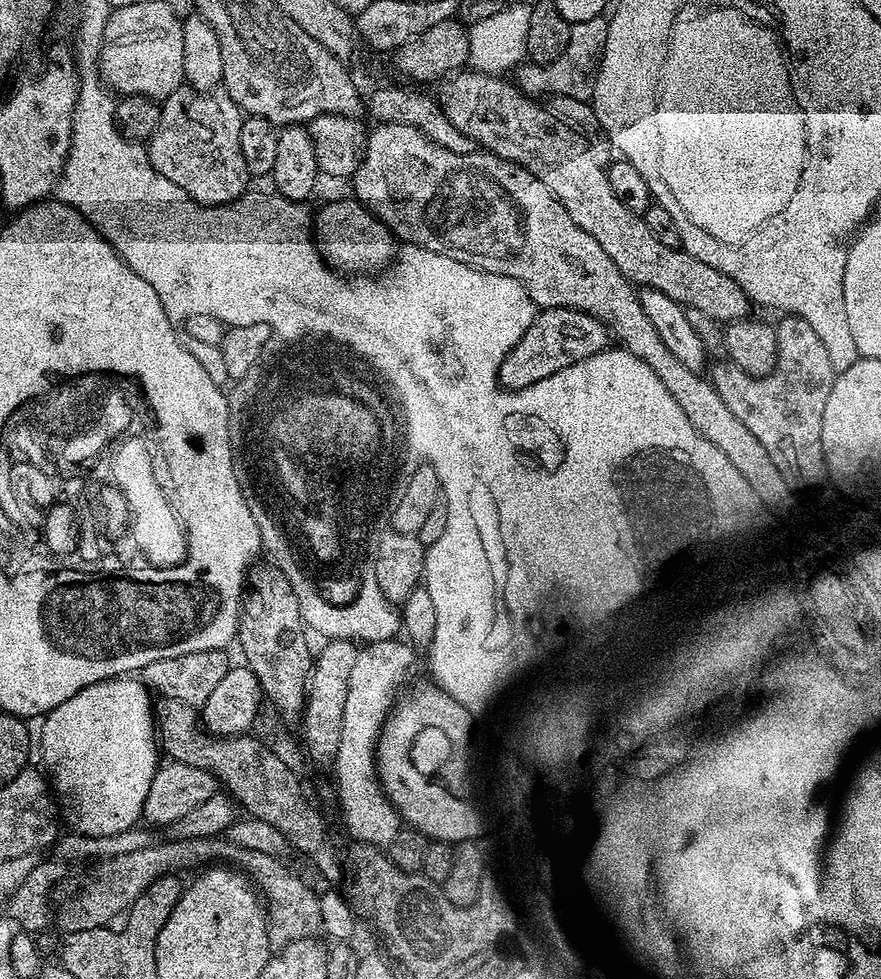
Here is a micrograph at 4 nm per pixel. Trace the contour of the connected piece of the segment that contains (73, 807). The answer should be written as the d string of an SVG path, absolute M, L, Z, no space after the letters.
M113 678L78 690L78 694L74 694L74 698L66 698L66 702L62 702L53 712L47 713L43 717L42 723L44 725L40 728L40 736L38 732L38 752L40 748L41 754L44 755L45 766L43 765L43 767L50 777L51 791L58 801L58 808L62 813L63 823L65 820L69 824L67 827L71 831L81 832L83 836L113 836L137 827L137 824L141 821L146 794L150 792L150 782L154 778L158 767L158 759L156 760L158 737L154 731L153 721L150 719L150 709L154 704L154 700L151 700L151 698L153 699L149 689L144 687L143 680L139 678Z

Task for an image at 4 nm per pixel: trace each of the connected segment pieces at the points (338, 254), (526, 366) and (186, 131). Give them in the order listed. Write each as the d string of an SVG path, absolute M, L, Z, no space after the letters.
M349 198L349 200L332 200L320 213L317 211L314 216L314 239L316 247L320 250L320 255L324 257L325 264L331 266L341 274L356 274L359 273L356 272L359 268L368 268L364 270L383 269L393 259L394 253L398 248L392 231L378 217L374 216L369 208L364 207L355 198Z
M546 308L535 313L528 329L506 354L499 373L499 386L507 390L546 380L560 368L601 351L610 344L610 333L604 324L577 308Z
M181 86L160 104L158 126L147 141L148 161L198 204L227 206L249 191L250 173L238 146L245 113L226 90L195 92Z

